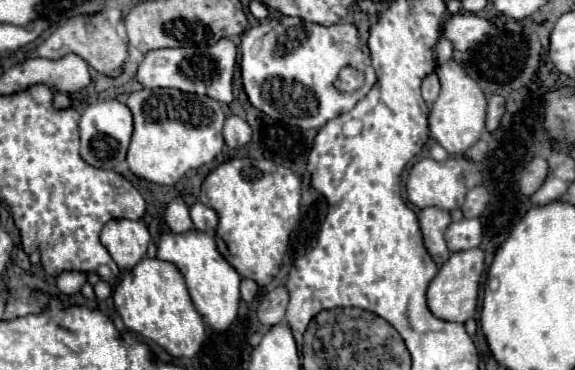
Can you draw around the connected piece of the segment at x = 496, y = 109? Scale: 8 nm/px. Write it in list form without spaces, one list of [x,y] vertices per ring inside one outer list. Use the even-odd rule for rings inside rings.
[[[491,95],[487,109],[487,131],[495,131],[499,127],[503,113],[505,113],[505,99],[501,95]]]

